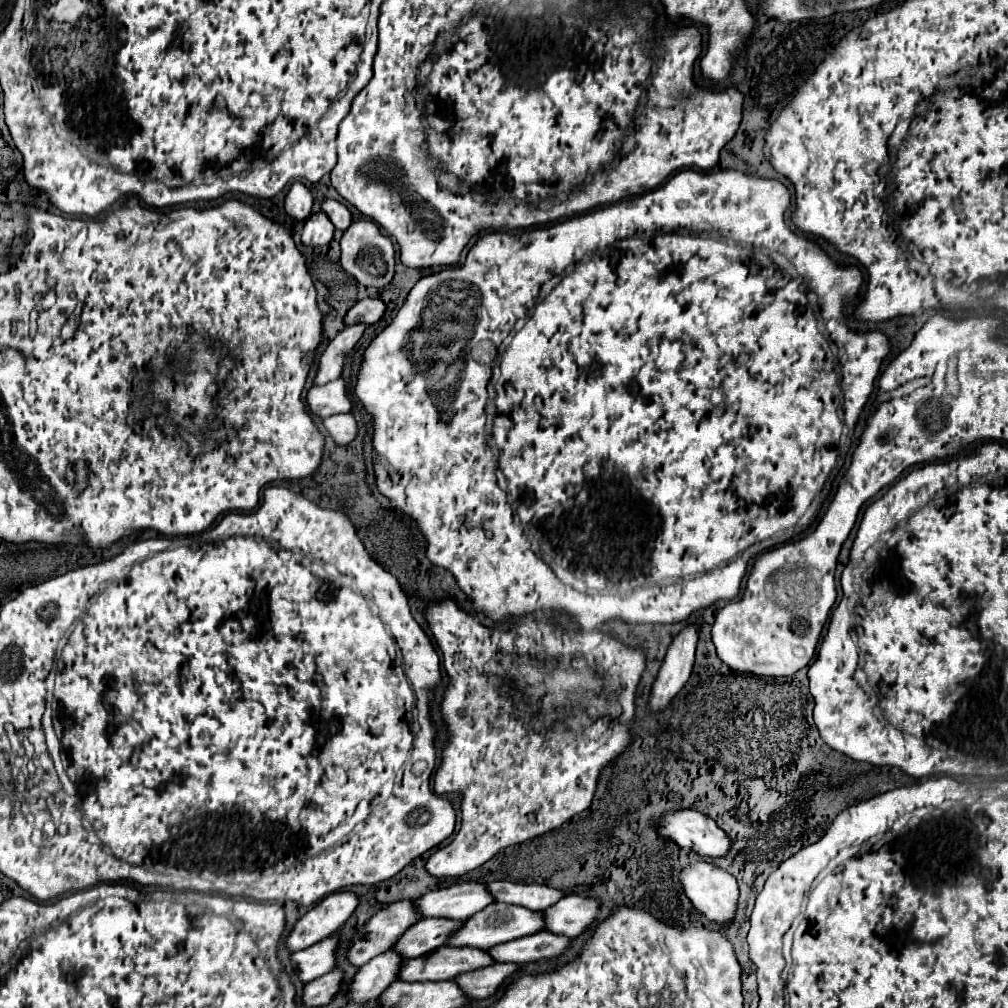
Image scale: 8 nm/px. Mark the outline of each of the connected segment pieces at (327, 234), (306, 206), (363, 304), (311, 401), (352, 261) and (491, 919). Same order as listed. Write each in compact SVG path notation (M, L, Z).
M314 212L302 230L302 244L306 246L326 246L332 240L334 226L324 212Z
M294 182L284 200L286 212L296 220L306 220L312 214L312 204L314 204L314 198L310 190L304 184Z
M366 298L356 302L346 314L346 324L376 324L386 312L386 304L380 298Z
M344 378L332 380L324 386L314 386L308 392L308 406L320 418L328 418L328 416L340 414L340 412L350 412L352 400L346 394Z
M370 220L354 222L344 232L344 236L340 240L340 248L342 248L342 256L340 256L342 268L348 274L352 274L362 286L374 286L374 288L382 290L386 284L392 282L392 278L394 278L394 246L392 246L392 240L388 236L384 236L374 222L370 222Z
M494 902L490 904L486 910L478 912L474 918L468 918L462 926L462 930L458 934L454 934L454 938L450 938L450 946L452 944L460 944L460 946L478 946L484 950L490 950L492 946L516 940L516 938L524 938L530 934L538 934L546 930L546 922L544 922L544 914L538 910L528 910L524 906L514 906L514 904L502 904L502 902Z

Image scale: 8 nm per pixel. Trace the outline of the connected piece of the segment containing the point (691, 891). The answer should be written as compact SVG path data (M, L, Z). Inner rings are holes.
M692 862L686 870L682 870L682 886L692 904L718 928L726 928L732 924L736 908L738 908L738 882L732 874L716 868L710 862Z

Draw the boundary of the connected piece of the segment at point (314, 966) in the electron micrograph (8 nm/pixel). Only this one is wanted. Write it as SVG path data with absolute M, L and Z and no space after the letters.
M332 934L326 940L320 940L318 944L294 952L292 962L298 966L298 976L302 982L312 982L326 972L334 970L336 966L336 950L340 944L340 936Z

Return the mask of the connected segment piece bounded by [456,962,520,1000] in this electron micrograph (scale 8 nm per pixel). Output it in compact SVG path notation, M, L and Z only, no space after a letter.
M502 962L502 964L488 966L488 970L474 970L474 974L464 974L456 982L458 982L458 986L462 986L466 990L466 994L470 998L482 1000L482 998L494 996L498 992L498 988L504 984L504 980L518 970L520 970L518 964Z

